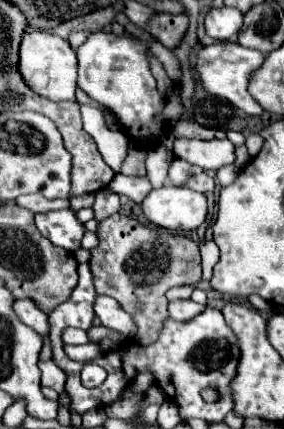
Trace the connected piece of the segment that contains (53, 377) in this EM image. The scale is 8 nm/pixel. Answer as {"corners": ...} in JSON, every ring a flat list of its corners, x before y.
{"corners":[[51,359,39,363,39,369,43,373,41,375,41,383,47,385,47,387,51,387,51,389,55,389,57,393,61,393,63,387,65,387,65,373]]}

